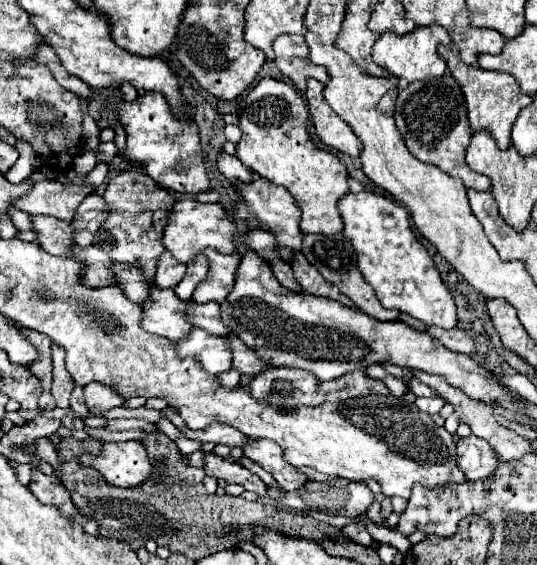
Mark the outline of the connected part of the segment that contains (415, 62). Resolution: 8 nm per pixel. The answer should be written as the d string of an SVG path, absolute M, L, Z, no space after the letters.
M418 26L404 36L388 32L382 34L372 46L372 58L380 68L388 70L390 74L396 74L406 82L428 80L428 78L442 76L446 70L446 62L438 56L438 44L450 44L450 36L442 26Z

